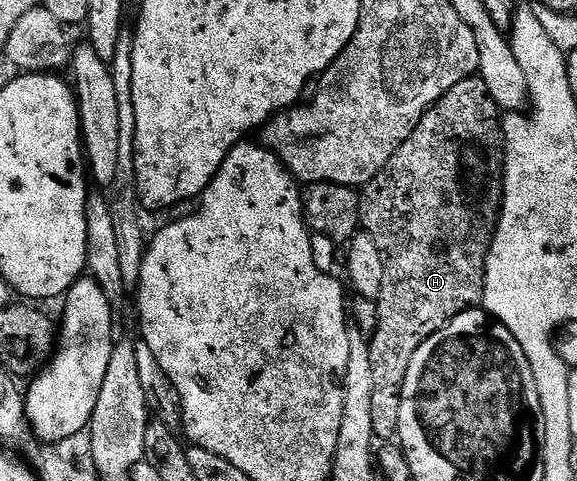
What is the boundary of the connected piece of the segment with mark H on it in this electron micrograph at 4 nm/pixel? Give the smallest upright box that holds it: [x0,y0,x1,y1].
[360,75,505,442]

